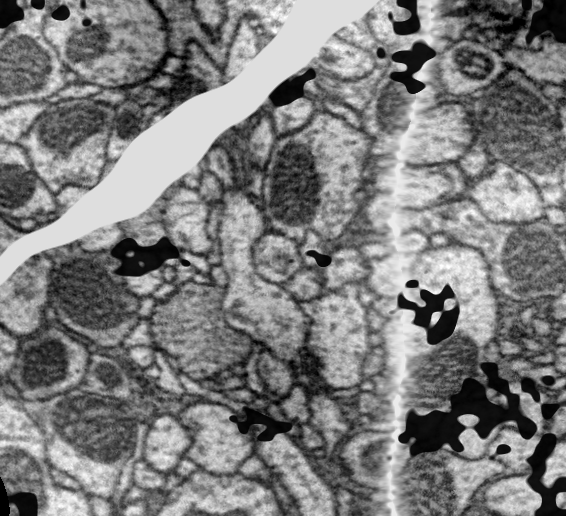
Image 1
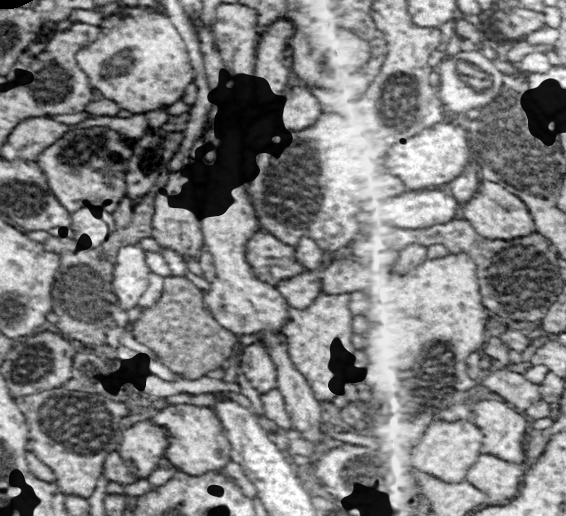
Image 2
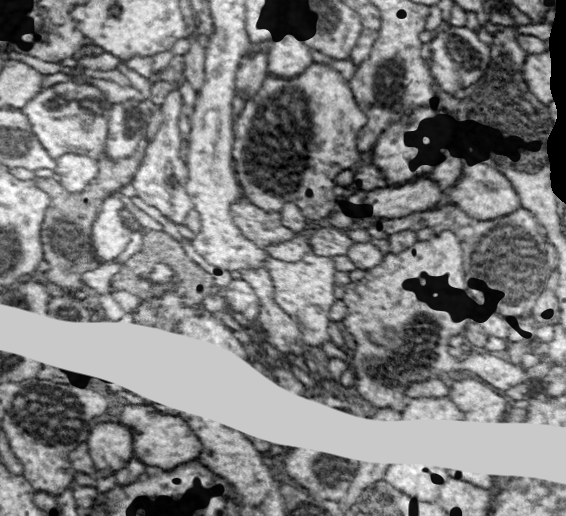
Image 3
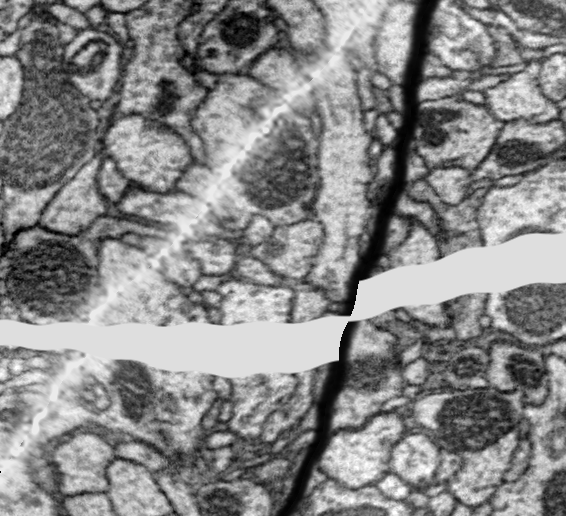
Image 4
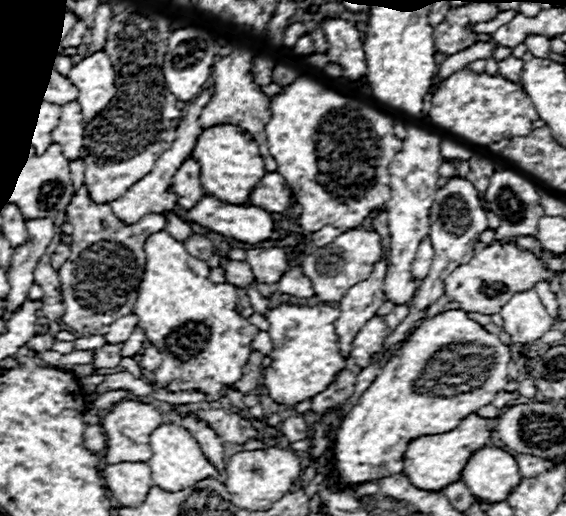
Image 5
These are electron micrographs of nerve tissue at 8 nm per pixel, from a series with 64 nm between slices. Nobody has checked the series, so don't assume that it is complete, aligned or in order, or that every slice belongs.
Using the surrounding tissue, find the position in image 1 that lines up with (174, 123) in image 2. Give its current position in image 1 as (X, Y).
(149, 96)

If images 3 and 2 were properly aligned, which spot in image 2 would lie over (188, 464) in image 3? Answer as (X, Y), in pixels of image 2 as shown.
(218, 471)

